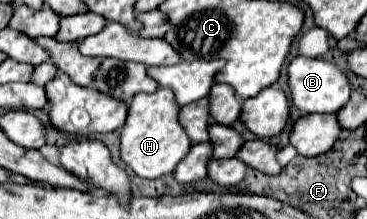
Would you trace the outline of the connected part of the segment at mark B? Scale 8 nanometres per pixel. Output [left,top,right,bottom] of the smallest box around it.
[287,56,351,114]

